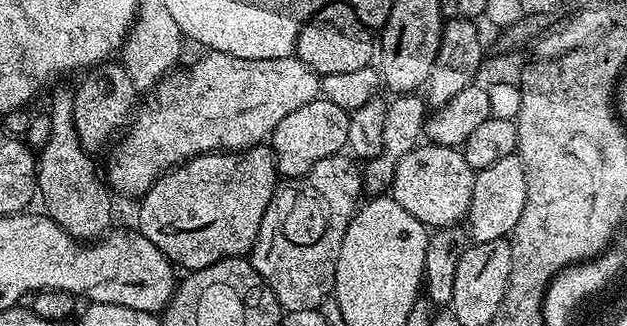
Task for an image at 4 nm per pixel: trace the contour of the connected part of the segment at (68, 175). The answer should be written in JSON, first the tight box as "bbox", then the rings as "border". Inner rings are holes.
{"bbox":[36,86,113,241],"border":[[[69,86],[56,90],[52,97],[49,141],[38,151],[36,160],[36,190],[39,202],[44,202],[43,210],[48,218],[53,219],[70,238],[96,241],[109,234],[113,226],[113,196],[105,180],[96,176],[96,169],[88,160],[91,159],[89,154],[78,141],[74,129],[74,95]]]}

